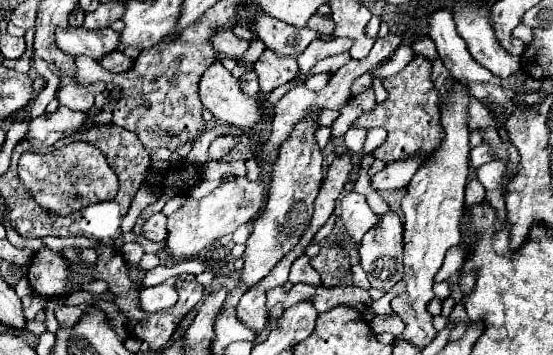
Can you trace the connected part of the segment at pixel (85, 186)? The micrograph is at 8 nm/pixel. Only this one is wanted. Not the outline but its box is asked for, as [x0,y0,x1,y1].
[18,142,118,214]

